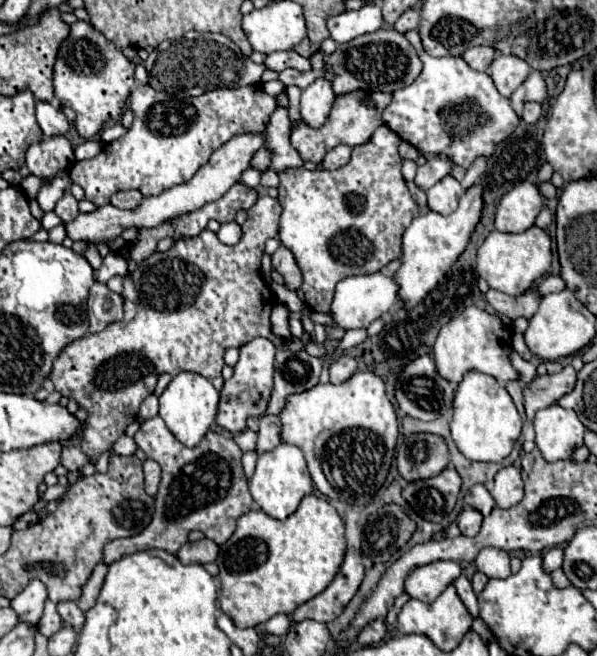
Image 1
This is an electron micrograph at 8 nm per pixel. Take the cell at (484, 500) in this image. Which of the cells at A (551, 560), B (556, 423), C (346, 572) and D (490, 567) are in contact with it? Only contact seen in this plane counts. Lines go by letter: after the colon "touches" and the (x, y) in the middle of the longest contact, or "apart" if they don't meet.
A: apart
B: apart
C: apart
D: apart

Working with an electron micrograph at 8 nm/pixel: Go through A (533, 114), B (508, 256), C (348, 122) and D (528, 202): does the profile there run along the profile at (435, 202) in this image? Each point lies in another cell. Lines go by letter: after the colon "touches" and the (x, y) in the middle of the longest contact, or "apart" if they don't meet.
A: apart
B: apart
C: apart
D: apart

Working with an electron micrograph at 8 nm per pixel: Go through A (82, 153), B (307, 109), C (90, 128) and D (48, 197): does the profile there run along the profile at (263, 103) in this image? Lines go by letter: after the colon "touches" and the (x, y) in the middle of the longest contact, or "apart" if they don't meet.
A: touches (91, 157)
B: apart
C: touches (130, 94)
D: touches (69, 176)

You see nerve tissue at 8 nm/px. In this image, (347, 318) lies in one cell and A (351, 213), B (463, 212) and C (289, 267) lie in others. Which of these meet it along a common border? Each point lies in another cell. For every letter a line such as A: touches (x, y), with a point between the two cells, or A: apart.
A: touches (343, 279)
B: touches (397, 288)
C: apart

